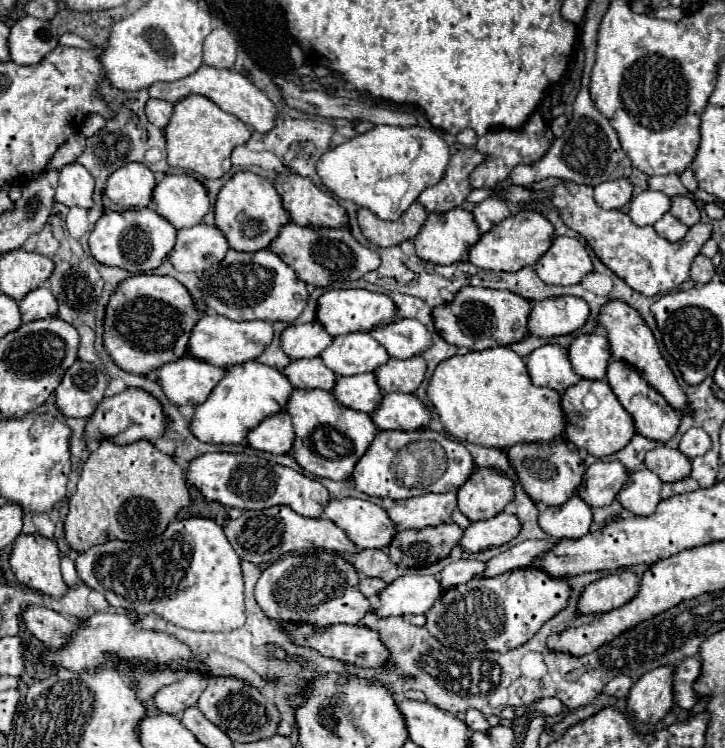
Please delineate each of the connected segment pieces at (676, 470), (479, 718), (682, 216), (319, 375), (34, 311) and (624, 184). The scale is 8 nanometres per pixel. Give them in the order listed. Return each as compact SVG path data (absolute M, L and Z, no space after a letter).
M669 446L649 450L645 456L645 466L655 472L661 482L679 482L691 474L691 460Z
M467 710L463 720L465 720L465 724L467 724L467 728L469 728L471 732L475 732L475 730L487 730L487 728L491 728L479 710Z
M671 196L671 210L669 212L677 220L681 220L685 226L693 226L699 222L699 210L689 196Z
M321 358L315 360L291 360L291 364L283 370L283 374L291 380L295 388L321 388L331 392L335 388L337 374L331 372Z
M39 286L19 302L19 308L21 308L23 322L33 322L33 320L57 316L59 304L47 286Z
M611 180L595 186L595 202L605 210L617 210L631 200L633 186L629 180Z

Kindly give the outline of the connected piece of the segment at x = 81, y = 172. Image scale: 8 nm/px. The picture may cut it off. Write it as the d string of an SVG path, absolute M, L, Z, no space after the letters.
M73 162L61 168L55 202L67 208L79 206L79 208L91 210L93 208L93 190L95 190L95 180L91 178L91 174L81 164Z

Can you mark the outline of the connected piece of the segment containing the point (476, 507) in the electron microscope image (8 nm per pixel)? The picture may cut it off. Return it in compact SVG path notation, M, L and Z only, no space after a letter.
M475 468L459 488L459 510L471 520L489 520L513 502L515 490L511 478L493 468Z

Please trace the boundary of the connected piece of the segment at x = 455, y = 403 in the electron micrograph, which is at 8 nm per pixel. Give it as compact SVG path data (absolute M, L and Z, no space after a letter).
M509 346L489 348L483 352L469 352L465 356L453 356L441 362L427 388L427 396L433 402L441 424L445 430L459 438L461 442L471 442L485 448L507 450L515 444L533 444L533 442L567 442L567 418L559 404L561 392L551 388L533 386L527 366L521 356L517 356Z

